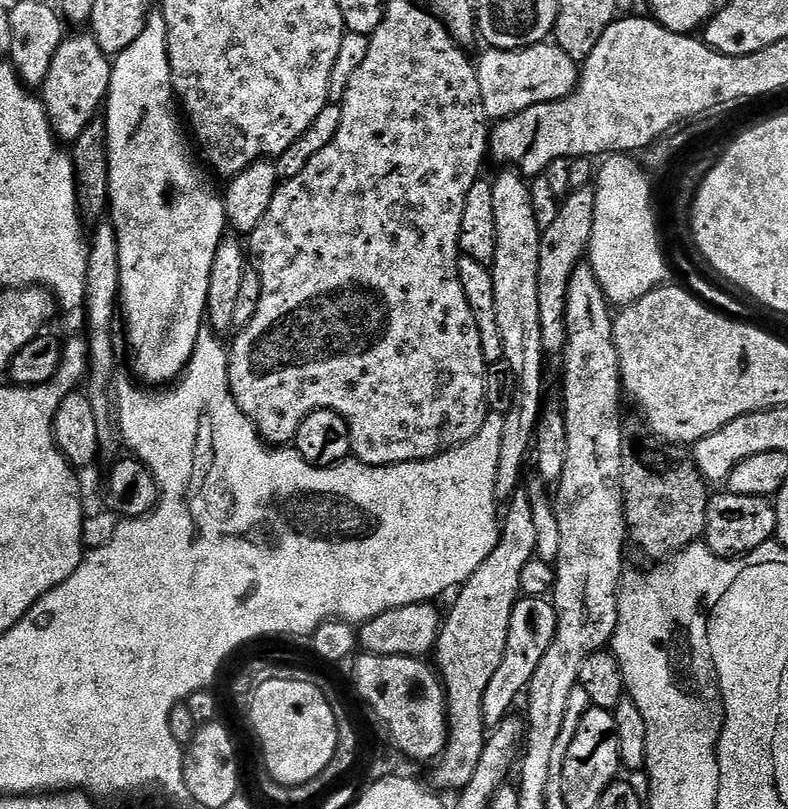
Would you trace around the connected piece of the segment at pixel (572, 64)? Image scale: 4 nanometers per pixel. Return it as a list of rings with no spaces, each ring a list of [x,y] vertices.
[[[554,42],[535,44],[518,51],[502,51],[500,48],[485,49],[476,62],[479,93],[482,94],[484,115],[496,122],[512,117],[530,106],[550,104],[570,95],[580,81],[577,61],[570,59]]]

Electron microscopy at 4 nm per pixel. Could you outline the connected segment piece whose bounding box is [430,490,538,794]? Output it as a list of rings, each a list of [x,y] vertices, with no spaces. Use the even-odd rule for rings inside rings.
[[[517,490],[511,500],[507,501],[506,508],[508,508],[508,513],[503,513],[500,537],[494,550],[490,550],[486,562],[482,562],[482,566],[478,566],[478,570],[470,574],[468,581],[460,585],[455,593],[457,596],[452,609],[443,617],[440,636],[436,640],[434,668],[444,685],[444,698],[448,704],[448,741],[444,747],[444,753],[431,765],[433,768],[430,784],[433,789],[441,793],[459,793],[460,789],[470,782],[470,778],[474,778],[474,770],[478,767],[486,739],[486,729],[482,718],[483,692],[497,673],[499,664],[503,662],[510,631],[511,612],[521,595],[522,570],[536,554],[538,533],[534,531],[534,512],[530,510],[530,498],[527,491]]]

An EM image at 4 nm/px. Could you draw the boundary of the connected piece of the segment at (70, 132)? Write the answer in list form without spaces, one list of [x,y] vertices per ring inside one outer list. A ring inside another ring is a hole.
[[[91,34],[85,36],[65,35],[50,65],[42,87],[44,109],[52,127],[52,135],[61,142],[74,142],[82,130],[94,119],[96,112],[105,107],[110,86],[113,61],[99,49],[98,42]]]

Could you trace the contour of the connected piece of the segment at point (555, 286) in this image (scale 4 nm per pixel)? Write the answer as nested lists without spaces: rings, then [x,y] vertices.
[[[595,187],[571,191],[562,200],[557,218],[550,228],[540,233],[538,250],[538,318],[542,326],[542,346],[549,357],[559,357],[566,342],[566,290],[570,290],[570,274],[585,259],[588,239],[593,236]]]

